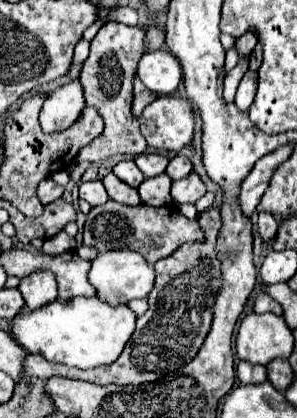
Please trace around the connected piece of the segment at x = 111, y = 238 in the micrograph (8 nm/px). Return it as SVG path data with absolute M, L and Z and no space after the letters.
M108 200L102 206L94 206L86 218L84 226L84 246L94 246L100 252L128 248L140 252L150 264L170 256L184 242L202 240L202 230L196 220L188 220L174 206L152 208L146 204L124 206L114 200Z

